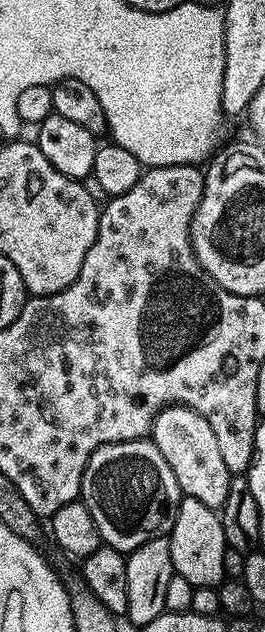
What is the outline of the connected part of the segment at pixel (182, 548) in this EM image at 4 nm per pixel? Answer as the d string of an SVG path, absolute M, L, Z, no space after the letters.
M180 498L179 512L169 532L169 538L175 574L185 577L185 581L189 581L195 588L218 588L225 578L223 562L228 545L223 532L223 521L216 508L201 505L201 501L196 499Z

